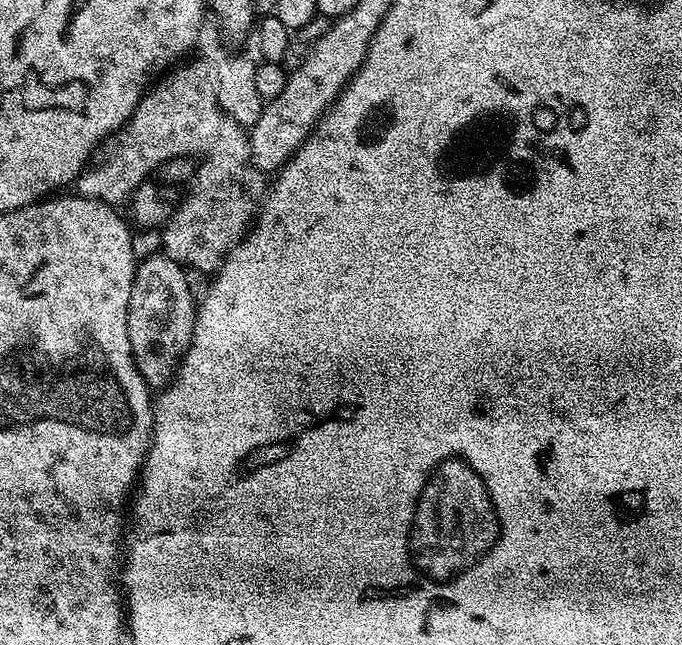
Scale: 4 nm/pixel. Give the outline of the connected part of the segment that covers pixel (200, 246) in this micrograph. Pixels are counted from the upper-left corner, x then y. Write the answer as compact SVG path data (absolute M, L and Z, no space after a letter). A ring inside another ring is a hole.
M196 58L193 64L188 63L173 67L167 75L157 79L144 93L128 121L92 153L91 160L84 165L84 171L78 177L78 192L79 195L100 200L103 204L120 206L158 165L179 156L195 158L199 164L190 191L163 229L165 232L162 252L174 262L187 266L193 273L196 271L215 274L220 269L224 257L249 231L266 192L266 176L252 165L245 125L227 116L218 106L216 82L212 78L211 68L200 58Z

